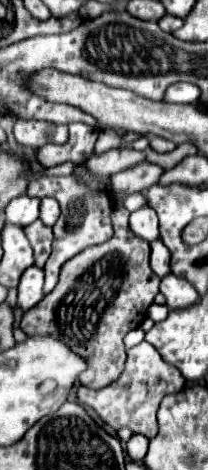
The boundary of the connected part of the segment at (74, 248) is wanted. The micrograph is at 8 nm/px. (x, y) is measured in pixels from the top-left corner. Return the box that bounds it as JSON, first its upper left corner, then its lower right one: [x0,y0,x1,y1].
[28,177,114,295]

